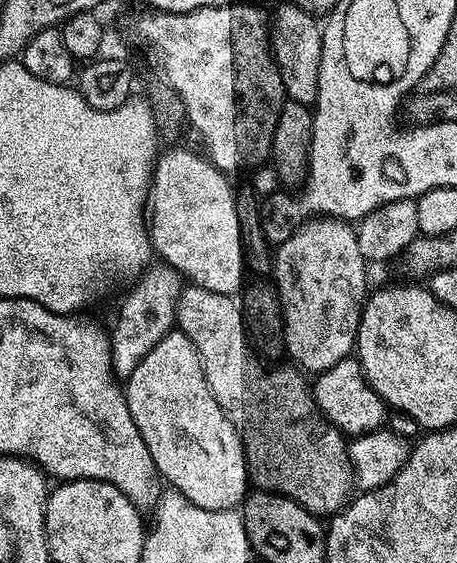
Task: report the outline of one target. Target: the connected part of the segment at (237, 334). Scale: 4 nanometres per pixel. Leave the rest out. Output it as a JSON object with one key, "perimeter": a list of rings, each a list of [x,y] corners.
{"perimeter":[[[195,286],[185,287],[184,291],[180,294],[180,301],[176,307],[175,327],[179,329],[179,331],[184,332],[186,338],[190,338],[190,342],[194,342],[194,346],[200,355],[206,382],[210,386],[210,390],[214,394],[218,406],[222,406],[226,418],[230,418],[234,430],[240,436],[240,441],[244,447],[244,457],[248,463],[248,474],[251,483],[255,485],[257,489],[279,493],[281,496],[288,496],[317,518],[328,518],[333,514],[339,513],[354,496],[354,491],[352,492],[352,488],[354,489],[354,473],[352,470],[352,459],[348,453],[349,441],[346,439],[344,433],[332,427],[332,425],[320,415],[320,410],[316,407],[316,400],[312,396],[312,389],[309,381],[304,381],[304,377],[306,377],[305,373],[296,366],[289,366],[290,368],[264,369],[263,366],[260,365],[260,363],[262,363],[261,357],[250,347],[250,341],[246,335],[244,326],[244,314],[236,296],[214,294],[214,290],[206,290],[205,288],[198,288]]]}

